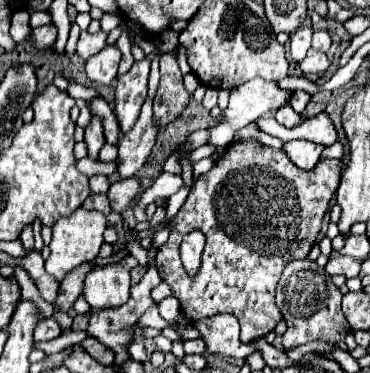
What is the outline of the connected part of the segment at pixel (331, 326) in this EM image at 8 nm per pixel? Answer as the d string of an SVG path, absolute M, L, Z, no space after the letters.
M309 259L291 261L285 267L277 285L277 307L287 321L287 331L283 333L283 349L293 349L317 339L339 343L351 331L347 319L341 313L341 291L333 285L331 275L327 275L323 267Z

